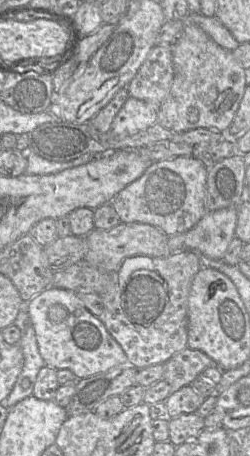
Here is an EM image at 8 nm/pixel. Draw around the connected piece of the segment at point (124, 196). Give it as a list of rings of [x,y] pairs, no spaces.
[[[192,156],[151,163],[144,174],[111,201],[121,223],[143,223],[174,236],[192,229],[207,212],[205,208],[208,169]]]

